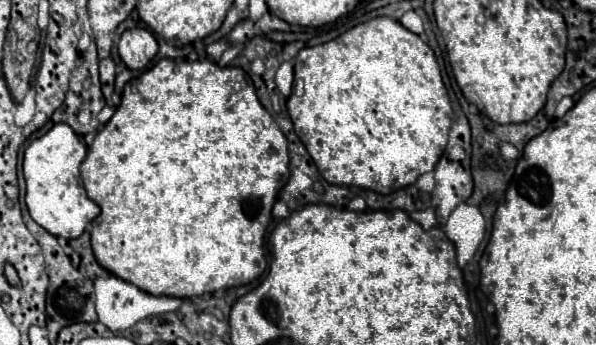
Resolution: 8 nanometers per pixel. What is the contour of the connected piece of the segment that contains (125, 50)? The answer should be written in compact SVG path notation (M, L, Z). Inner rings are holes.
M128 29L118 41L118 53L128 69L142 71L158 53L156 37L148 29Z

